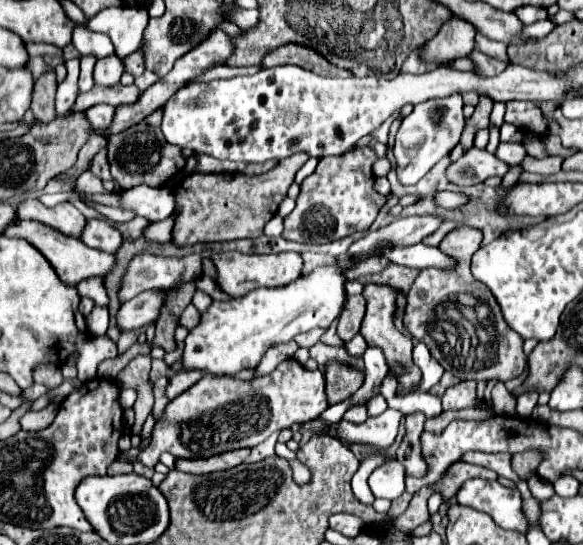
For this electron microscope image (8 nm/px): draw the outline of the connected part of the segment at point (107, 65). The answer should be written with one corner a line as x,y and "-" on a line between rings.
116,54
106,56
106,58
98,60
94,66
94,82
98,86
114,86
120,82
122,72
124,72
122,60

